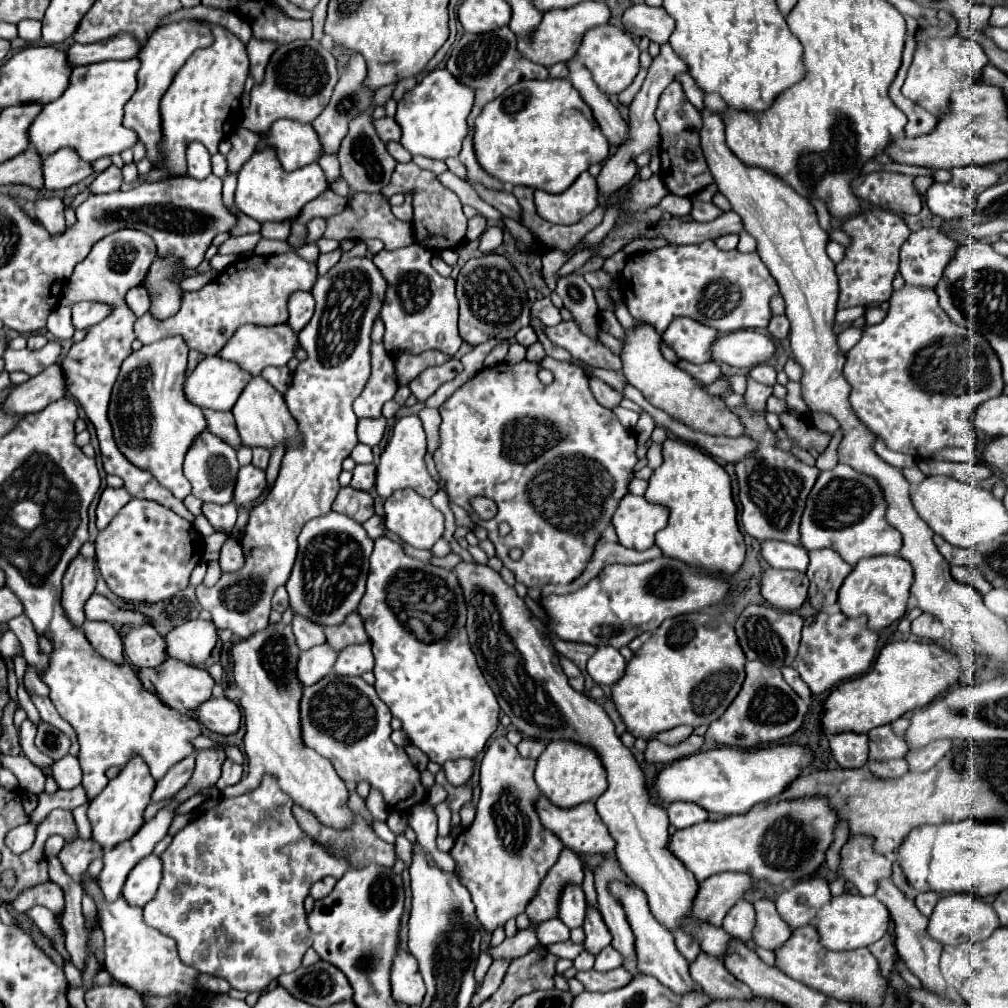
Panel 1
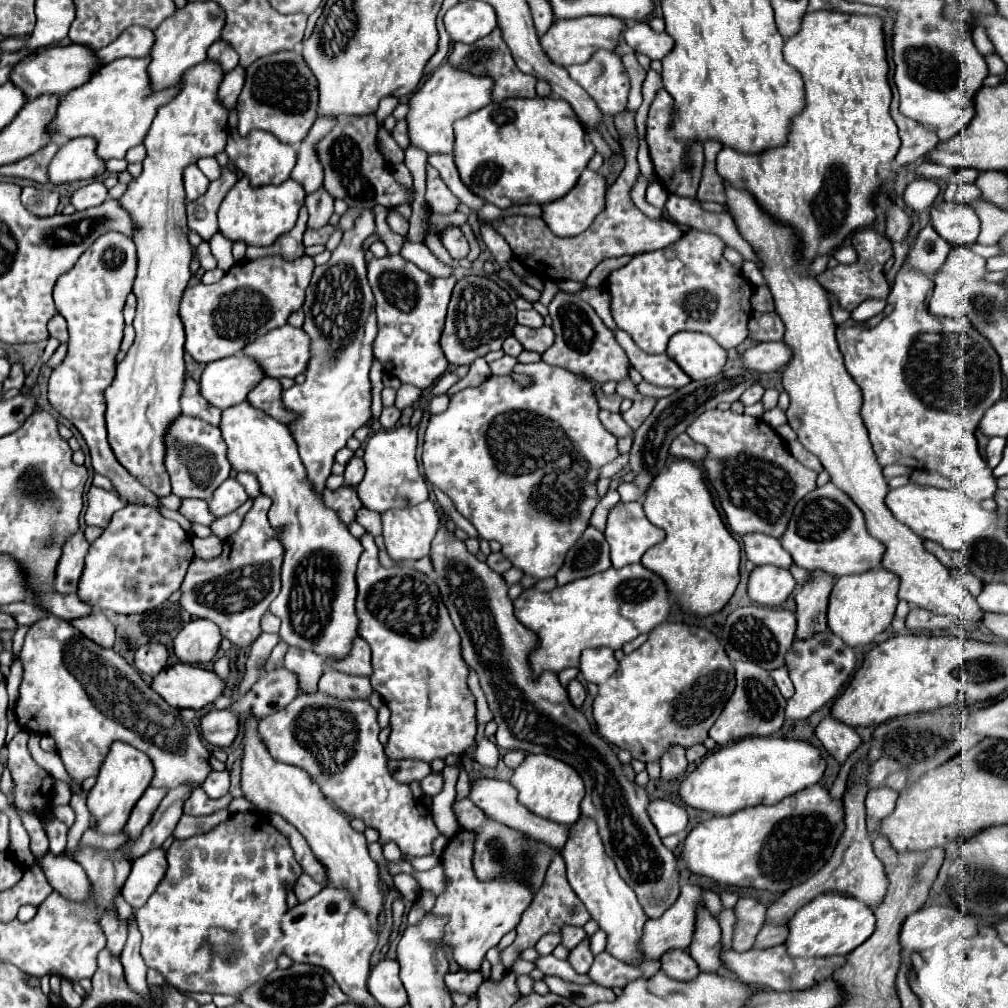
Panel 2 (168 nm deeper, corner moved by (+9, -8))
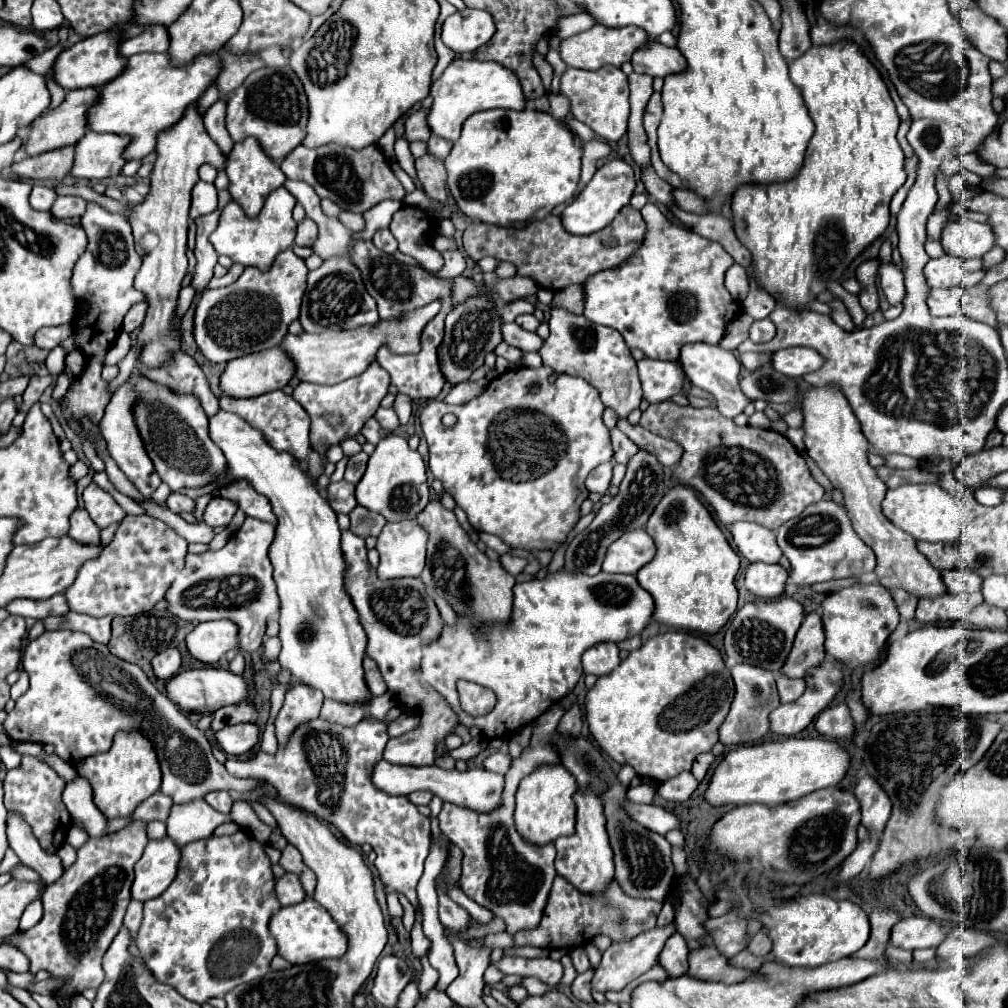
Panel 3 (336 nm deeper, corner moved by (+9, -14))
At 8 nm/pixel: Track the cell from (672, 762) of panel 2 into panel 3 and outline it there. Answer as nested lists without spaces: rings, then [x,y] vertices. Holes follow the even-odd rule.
[[[685,770],[685,772],[677,774],[677,778],[671,778],[669,782],[663,782],[657,792],[659,792],[665,800],[683,802],[683,800],[687,800],[687,798],[693,794],[695,788],[697,788],[697,780],[693,778],[691,772]]]

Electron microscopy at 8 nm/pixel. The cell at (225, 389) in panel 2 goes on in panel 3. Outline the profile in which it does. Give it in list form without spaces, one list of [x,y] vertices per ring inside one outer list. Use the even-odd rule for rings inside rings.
[[[271,348],[271,350],[263,350],[261,354],[249,354],[245,358],[227,362],[219,378],[219,388],[221,394],[229,398],[255,398],[283,388],[285,384],[289,384],[291,378],[293,378],[293,364],[287,360],[281,348]]]

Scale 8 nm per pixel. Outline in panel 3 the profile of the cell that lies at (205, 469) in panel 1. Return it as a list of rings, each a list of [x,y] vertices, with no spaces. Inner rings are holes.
[[[141,378],[135,388],[139,394],[135,404],[135,420],[159,478],[173,492],[213,484],[225,472],[227,462],[221,450],[209,438],[209,420],[197,398],[191,394],[173,394],[149,378]]]

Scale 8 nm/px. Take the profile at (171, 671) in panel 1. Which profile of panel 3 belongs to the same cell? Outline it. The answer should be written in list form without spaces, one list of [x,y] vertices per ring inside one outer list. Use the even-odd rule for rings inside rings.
[[[221,668],[185,670],[185,672],[175,674],[167,682],[167,696],[181,710],[201,712],[203,714],[203,712],[215,712],[221,706],[229,706],[229,704],[237,704],[237,702],[245,700],[245,696],[247,696],[247,684],[245,684],[245,680],[241,676],[235,676],[229,670],[221,670]]]

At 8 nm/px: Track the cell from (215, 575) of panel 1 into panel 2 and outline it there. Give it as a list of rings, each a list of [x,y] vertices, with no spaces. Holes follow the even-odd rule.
[[[193,536],[191,538],[191,544],[195,548],[195,556],[205,558],[205,560],[211,560],[211,558],[219,556],[221,554],[221,548],[223,548],[223,542],[217,536],[207,536],[207,538]]]

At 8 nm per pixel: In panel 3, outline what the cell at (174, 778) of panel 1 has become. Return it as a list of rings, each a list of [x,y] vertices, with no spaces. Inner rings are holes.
[[[131,822],[119,832],[107,834],[105,838],[89,838],[79,850],[77,860],[65,870],[65,874],[45,888],[43,894],[43,918],[37,926],[25,932],[15,932],[9,938],[3,938],[5,944],[21,950],[29,958],[29,970],[37,974],[39,970],[49,970],[51,976],[69,976],[71,980],[63,986],[65,992],[71,988],[83,990],[83,988],[97,988],[103,982],[103,968],[101,958],[109,944],[113,942],[115,934],[121,930],[121,922],[125,916],[125,910],[131,902],[131,882],[133,882],[133,866],[141,858],[143,848],[147,846],[147,822]]]

